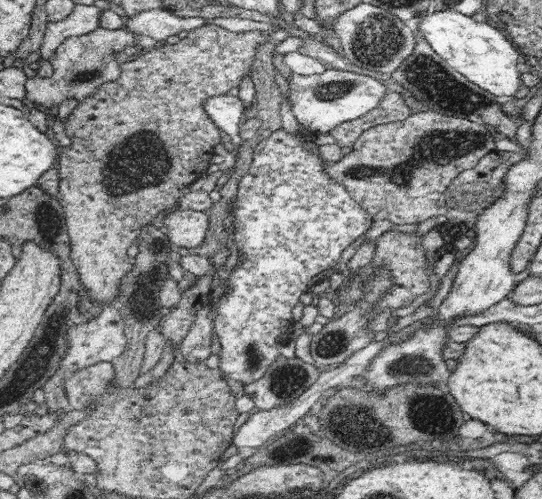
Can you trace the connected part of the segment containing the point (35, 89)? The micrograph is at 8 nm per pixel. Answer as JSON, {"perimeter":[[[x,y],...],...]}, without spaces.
{"perimeter":[[[98,28],[94,31],[76,37],[68,37],[64,42],[56,47],[56,51],[48,61],[53,68],[53,74],[50,77],[41,77],[34,73],[27,77],[24,81],[24,95],[23,101],[29,107],[36,107],[38,109],[54,109],[59,107],[66,99],[76,99],[81,102],[84,98],[91,96],[104,82],[115,82],[121,74],[120,61],[116,60],[116,53],[123,51],[128,46],[138,47],[136,43],[136,36],[138,33],[132,33],[127,28],[108,29]]]}

